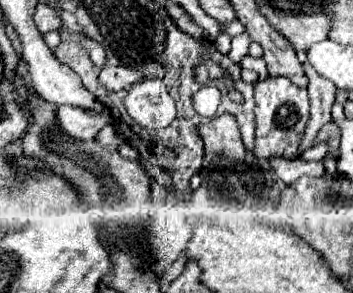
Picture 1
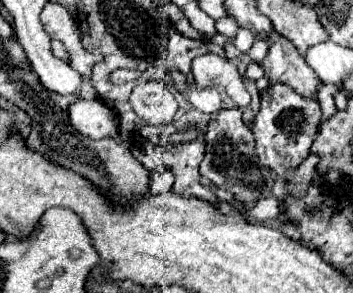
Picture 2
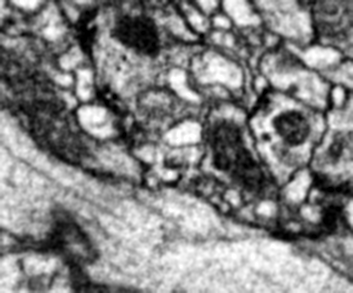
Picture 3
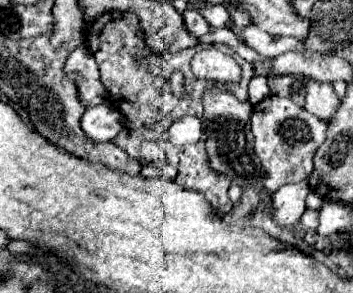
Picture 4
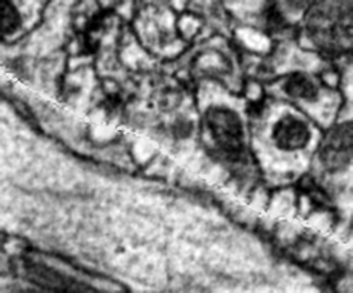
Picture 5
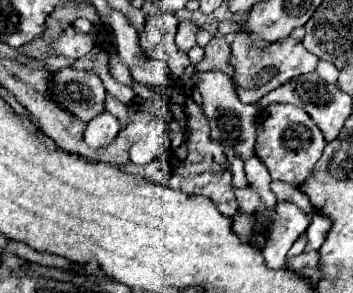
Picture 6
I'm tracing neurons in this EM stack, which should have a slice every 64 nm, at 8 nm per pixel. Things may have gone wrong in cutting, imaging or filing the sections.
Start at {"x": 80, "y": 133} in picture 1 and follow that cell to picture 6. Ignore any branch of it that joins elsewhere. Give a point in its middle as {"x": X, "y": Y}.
{"x": 100, "y": 132}

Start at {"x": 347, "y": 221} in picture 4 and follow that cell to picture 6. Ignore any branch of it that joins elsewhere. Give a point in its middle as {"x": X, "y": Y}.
{"x": 316, "y": 230}

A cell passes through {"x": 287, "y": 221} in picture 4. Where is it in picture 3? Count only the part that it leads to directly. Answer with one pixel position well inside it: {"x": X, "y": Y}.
{"x": 295, "y": 194}

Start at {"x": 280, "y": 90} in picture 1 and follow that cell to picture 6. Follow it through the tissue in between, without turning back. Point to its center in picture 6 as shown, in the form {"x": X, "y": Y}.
{"x": 290, "y": 144}

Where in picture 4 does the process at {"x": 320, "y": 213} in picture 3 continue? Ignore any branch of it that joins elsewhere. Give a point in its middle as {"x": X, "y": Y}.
{"x": 310, "y": 219}

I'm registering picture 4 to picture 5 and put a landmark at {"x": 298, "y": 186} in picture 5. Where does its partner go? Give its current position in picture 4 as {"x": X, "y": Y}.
{"x": 302, "y": 188}

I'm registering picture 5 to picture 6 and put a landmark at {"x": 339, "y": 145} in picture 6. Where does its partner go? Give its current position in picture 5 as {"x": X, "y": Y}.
{"x": 335, "y": 143}

